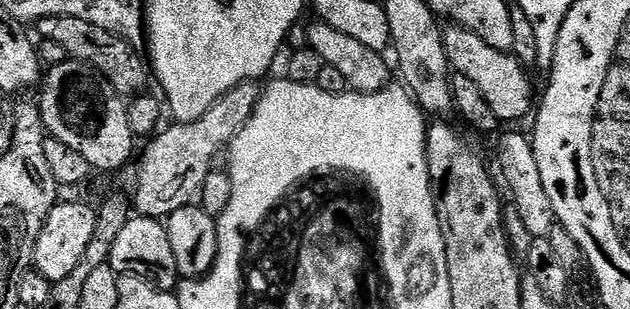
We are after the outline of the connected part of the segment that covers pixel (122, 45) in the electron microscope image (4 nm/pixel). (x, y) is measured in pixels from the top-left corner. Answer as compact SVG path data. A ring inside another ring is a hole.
M43 18L41 22L35 23L34 30L41 35L41 39L60 45L73 62L80 62L81 65L91 68L107 85L111 86L117 94L121 96L136 96L141 93L144 86L144 70L146 74L146 62L136 55L137 47L129 44L122 38L117 38L115 34L106 32L94 24L86 24L86 20L77 18Z

